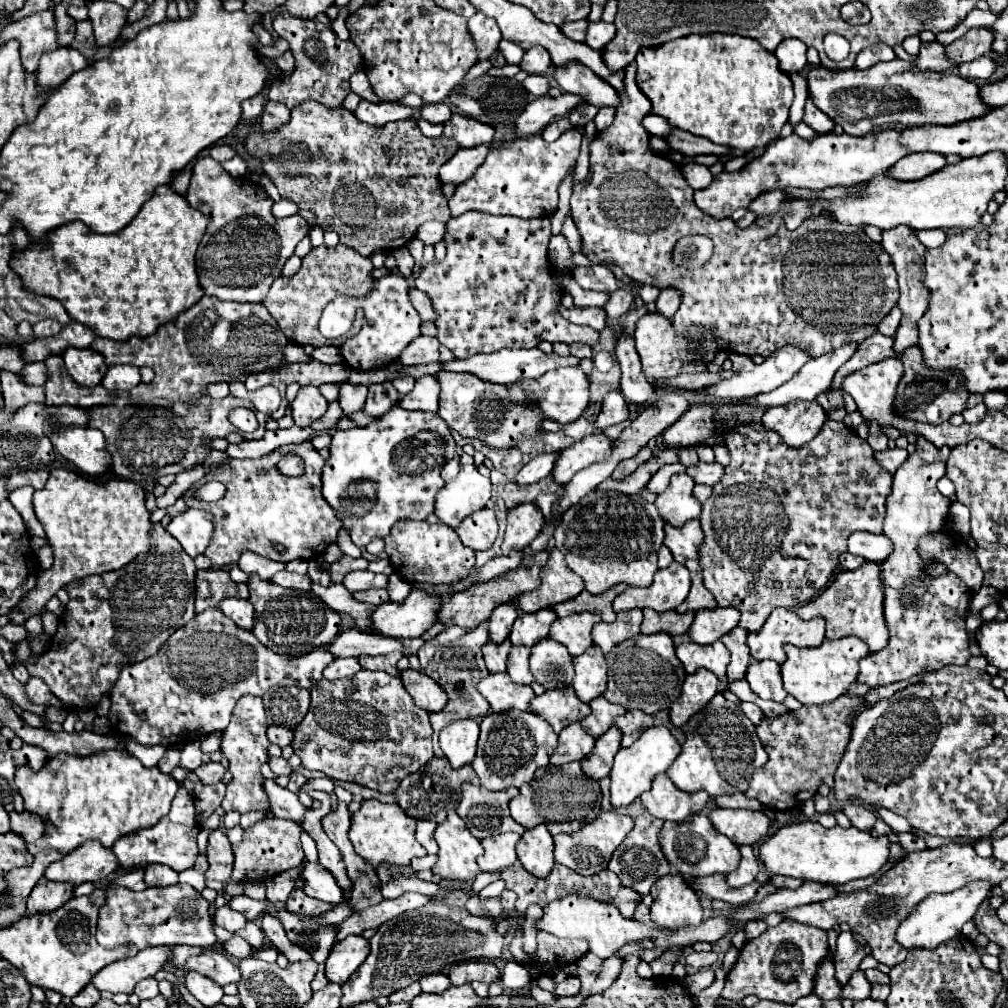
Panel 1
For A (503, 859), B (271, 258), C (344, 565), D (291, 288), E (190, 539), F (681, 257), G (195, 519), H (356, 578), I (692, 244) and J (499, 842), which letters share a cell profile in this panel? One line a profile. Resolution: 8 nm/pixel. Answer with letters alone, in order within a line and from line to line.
A J
B
C
D
E G
F I
H

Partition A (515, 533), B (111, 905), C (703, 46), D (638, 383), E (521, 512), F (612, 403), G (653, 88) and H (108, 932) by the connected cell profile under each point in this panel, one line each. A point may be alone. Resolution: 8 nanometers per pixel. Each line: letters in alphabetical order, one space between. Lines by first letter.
A E
B H
C G
D
F

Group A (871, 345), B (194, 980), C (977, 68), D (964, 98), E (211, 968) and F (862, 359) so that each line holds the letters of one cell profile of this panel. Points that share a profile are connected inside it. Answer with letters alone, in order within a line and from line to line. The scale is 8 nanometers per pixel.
A F
B
C
D
E

